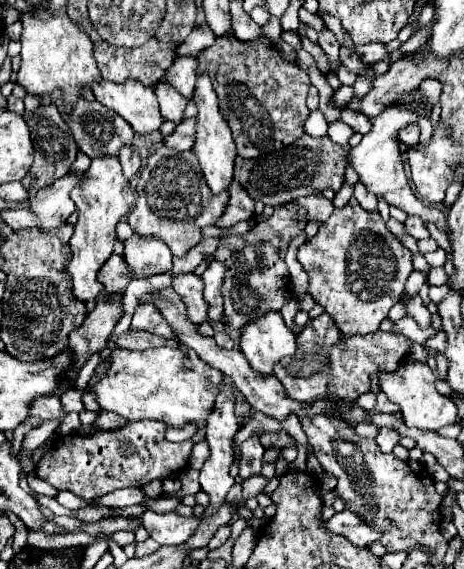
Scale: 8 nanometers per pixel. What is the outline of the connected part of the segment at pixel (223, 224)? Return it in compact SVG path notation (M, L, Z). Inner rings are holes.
M237 180L231 182L229 194L231 194L229 208L225 210L225 214L215 224L219 228L231 228L237 222L249 220L255 214L255 200L249 196L249 192L245 192L245 188Z

